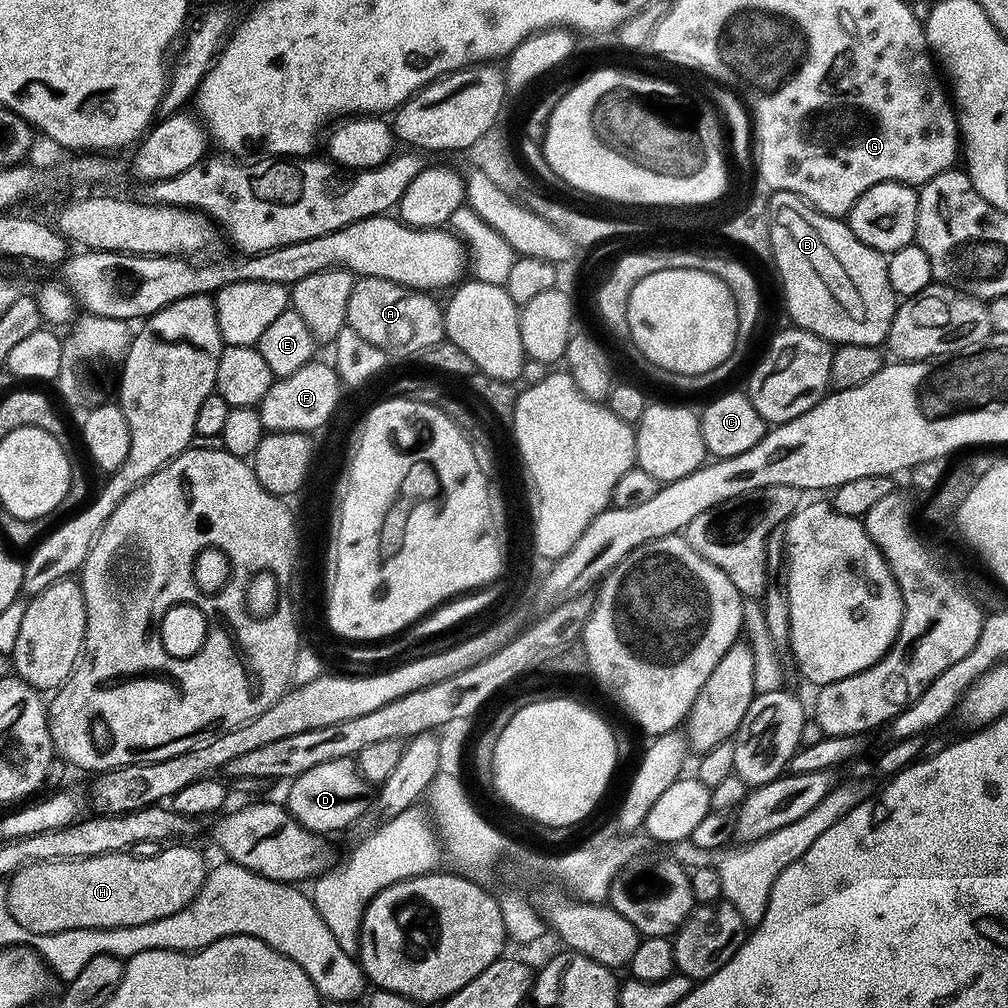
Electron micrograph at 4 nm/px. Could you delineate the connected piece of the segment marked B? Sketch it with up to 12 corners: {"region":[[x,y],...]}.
{"region":[[792,192],[766,200],[793,325],[883,345],[888,262]]}

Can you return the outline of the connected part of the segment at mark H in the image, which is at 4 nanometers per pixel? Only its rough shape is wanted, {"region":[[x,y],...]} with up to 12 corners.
{"region":[[104,850],[26,865],[8,909],[30,934],[129,928],[200,893],[203,854]]}

